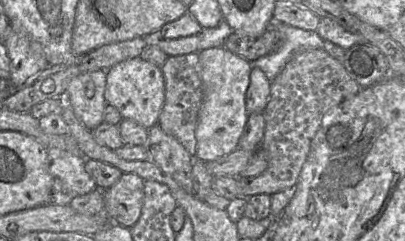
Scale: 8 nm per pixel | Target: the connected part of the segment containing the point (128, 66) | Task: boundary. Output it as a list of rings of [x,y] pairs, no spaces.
[[[135,57],[122,61],[106,71],[104,92],[107,104],[117,108],[123,119],[130,119],[150,129],[158,123],[165,100],[165,83],[161,68]]]

